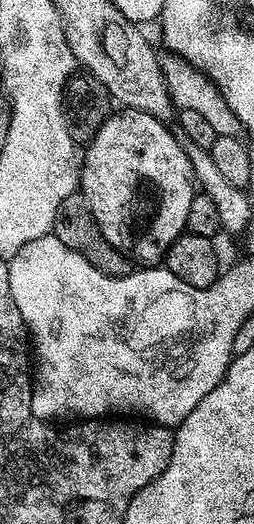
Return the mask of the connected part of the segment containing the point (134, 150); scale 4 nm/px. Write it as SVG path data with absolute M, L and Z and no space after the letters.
M124 108L118 109L116 112L110 113L109 119L97 129L95 136L84 147L85 159L83 159L82 162L80 159L79 162L79 190L80 193L85 196L85 203L89 205L89 211L92 212L94 220L97 221L97 227L103 232L105 239L107 239L120 254L124 254L126 258L137 264L157 264L164 259L166 252L169 251L174 240L177 239L180 234L185 233L187 208L191 204L195 193L193 166L185 154L185 147L179 141L178 135L174 133L172 129L169 131L165 126L168 125L166 125L162 119L151 116L147 112L126 110Z

